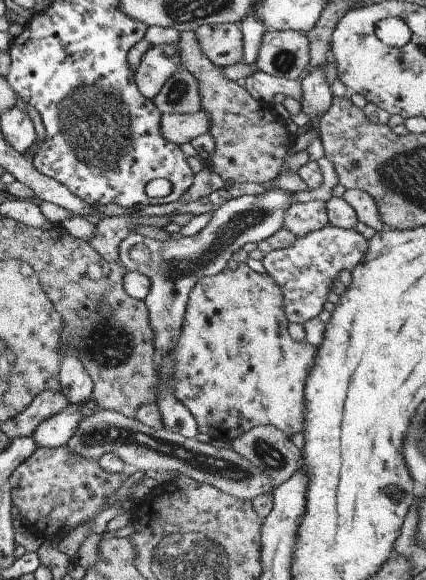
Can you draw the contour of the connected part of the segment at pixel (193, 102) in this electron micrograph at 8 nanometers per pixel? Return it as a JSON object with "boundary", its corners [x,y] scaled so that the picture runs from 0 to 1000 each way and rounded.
{"boundary":[[[425,114],[408,129],[385,140],[385,147],[354,174],[380,198],[460,195],[469,188],[465,140]]]}

